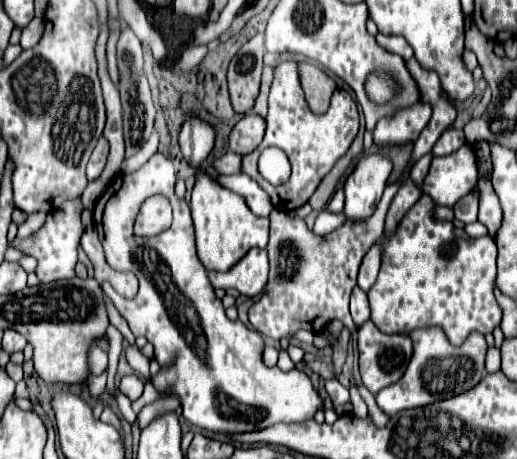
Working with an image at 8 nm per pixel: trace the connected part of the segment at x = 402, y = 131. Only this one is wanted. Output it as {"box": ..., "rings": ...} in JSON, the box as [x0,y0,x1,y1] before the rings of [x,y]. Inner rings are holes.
{"box":[374,101,432,145],"rings":[[[420,101],[412,107],[400,109],[394,117],[380,119],[374,129],[374,141],[376,143],[396,143],[396,145],[416,141],[420,131],[430,121],[430,113],[432,113],[432,107]]]}

